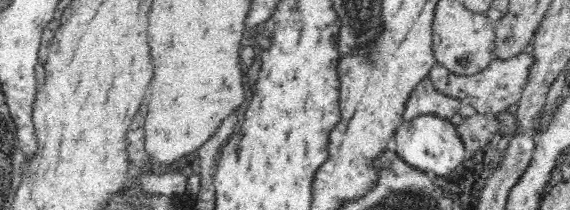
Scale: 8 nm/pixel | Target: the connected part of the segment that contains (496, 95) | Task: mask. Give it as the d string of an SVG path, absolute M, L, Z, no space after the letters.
M520 51L520 53L512 55L508 59L494 58L484 71L471 76L458 75L442 65L430 70L428 76L438 89L464 100L464 103L472 105L477 113L494 114L507 111L510 105L517 104L520 101L524 88L530 81L534 64L535 55L533 53Z

